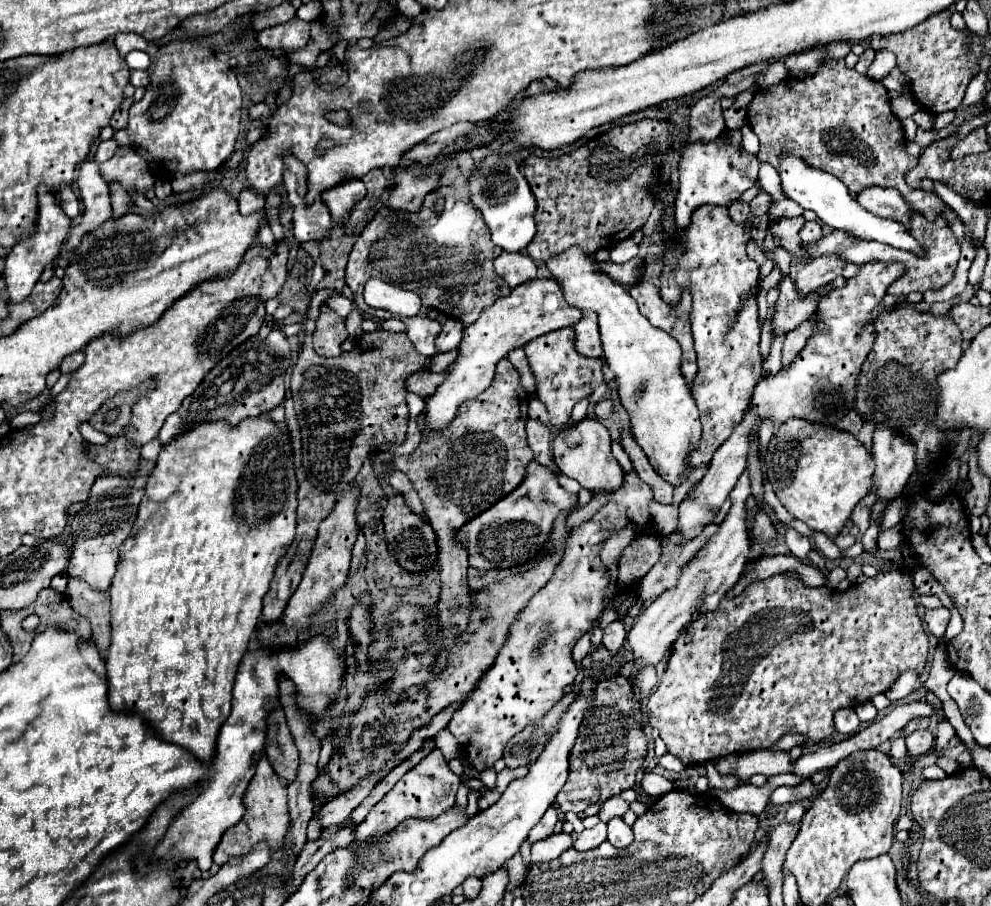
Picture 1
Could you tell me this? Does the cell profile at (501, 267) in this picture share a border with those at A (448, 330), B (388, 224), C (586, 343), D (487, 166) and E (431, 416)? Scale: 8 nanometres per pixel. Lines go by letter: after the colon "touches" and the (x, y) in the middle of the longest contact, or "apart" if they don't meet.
A: apart
B: touches (498, 273)
C: apart
D: touches (514, 251)
E: touches (522, 282)

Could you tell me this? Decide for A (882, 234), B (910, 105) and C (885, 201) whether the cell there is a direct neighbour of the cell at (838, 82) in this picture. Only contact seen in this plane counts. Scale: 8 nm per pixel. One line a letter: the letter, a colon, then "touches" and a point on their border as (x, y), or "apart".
A: touches (817, 168)
B: touches (893, 111)
C: touches (891, 188)

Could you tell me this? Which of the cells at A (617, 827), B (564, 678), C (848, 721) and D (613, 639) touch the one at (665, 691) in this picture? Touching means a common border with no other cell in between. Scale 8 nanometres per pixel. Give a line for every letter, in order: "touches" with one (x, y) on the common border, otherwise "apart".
A: apart
B: apart
C: touches (836, 712)
D: apart

